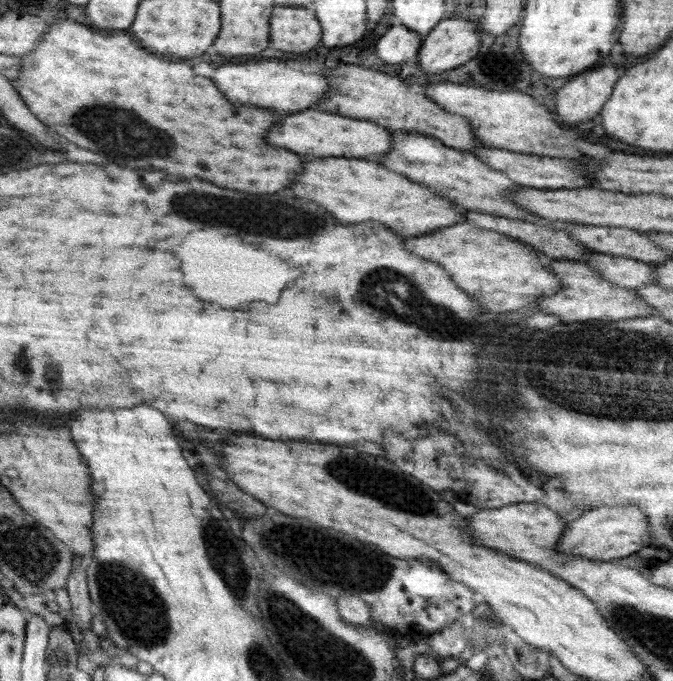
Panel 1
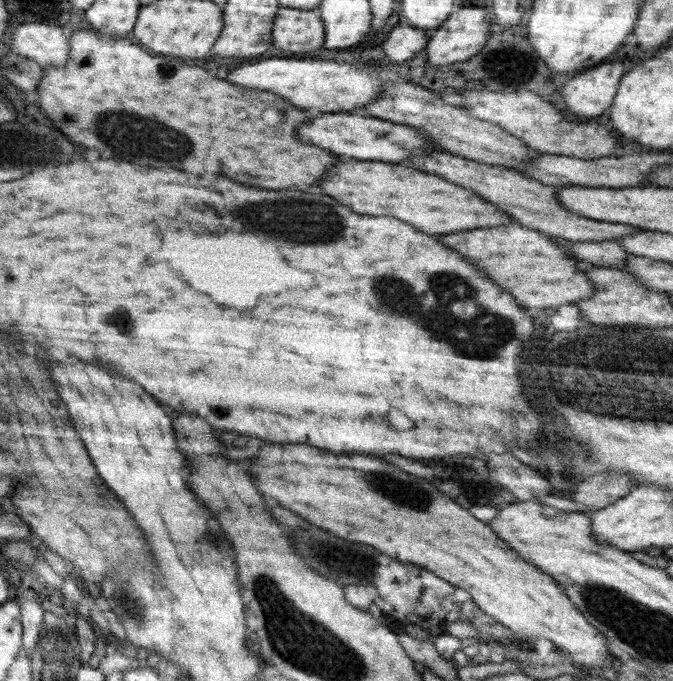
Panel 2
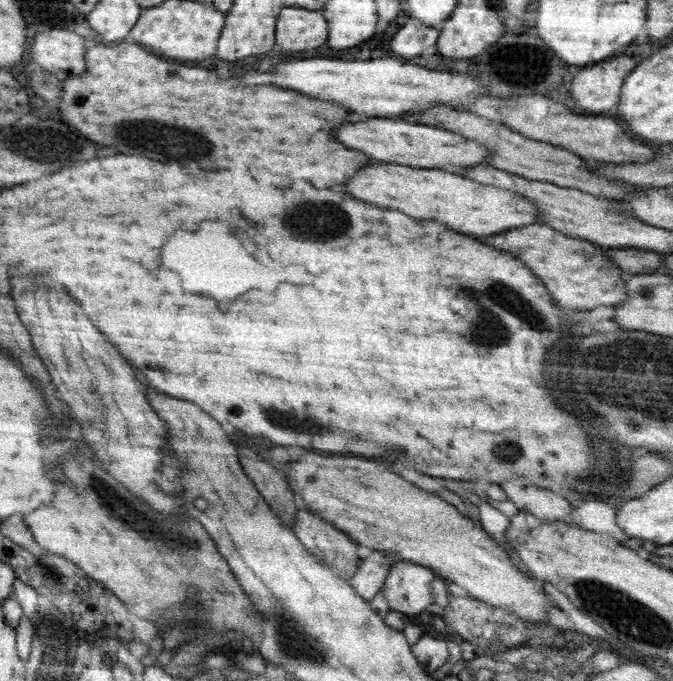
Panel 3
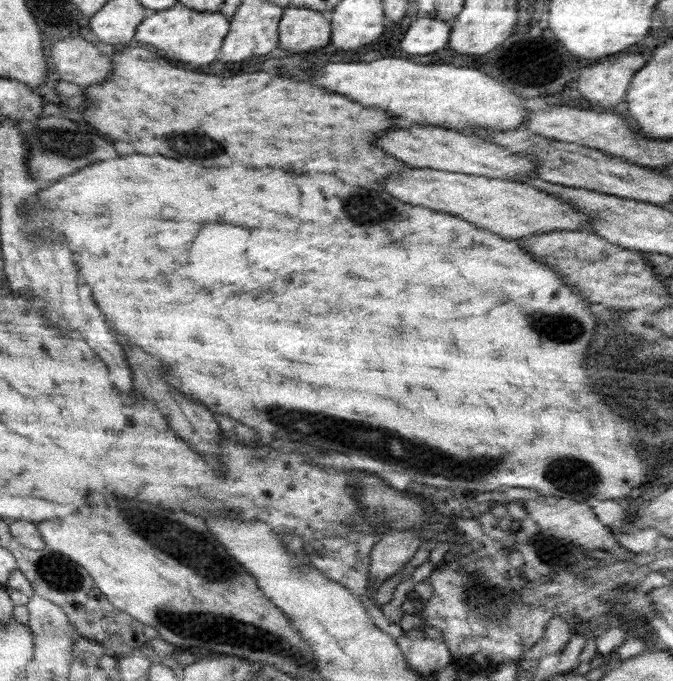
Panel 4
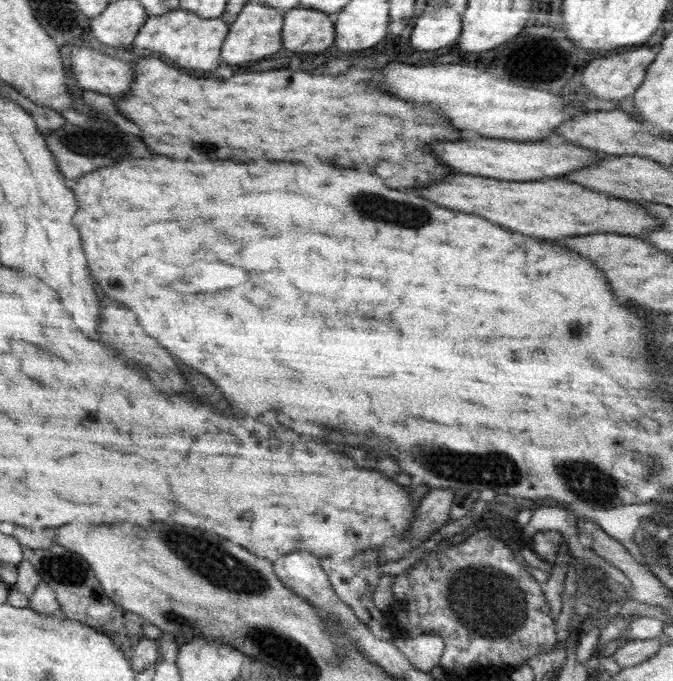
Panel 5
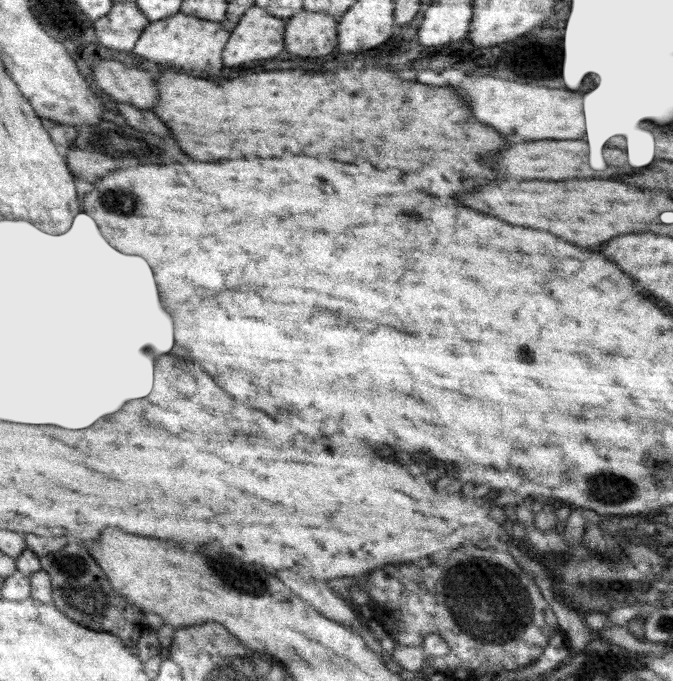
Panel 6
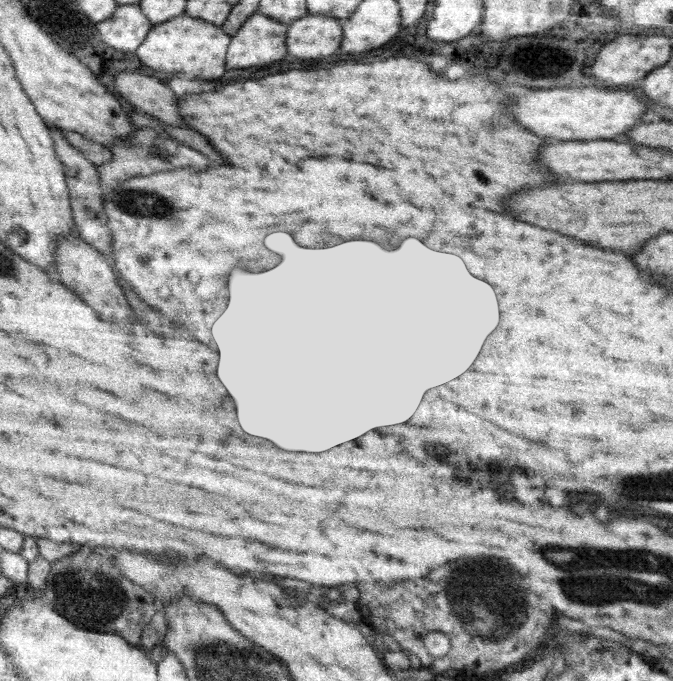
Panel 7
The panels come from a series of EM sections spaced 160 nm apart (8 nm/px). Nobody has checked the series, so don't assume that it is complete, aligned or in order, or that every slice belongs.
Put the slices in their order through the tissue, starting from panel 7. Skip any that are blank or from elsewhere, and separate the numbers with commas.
7, 6, 5, 4, 3, 2, 1

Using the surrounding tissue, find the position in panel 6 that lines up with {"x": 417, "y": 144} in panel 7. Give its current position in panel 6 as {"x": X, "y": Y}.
{"x": 417, "y": 144}

